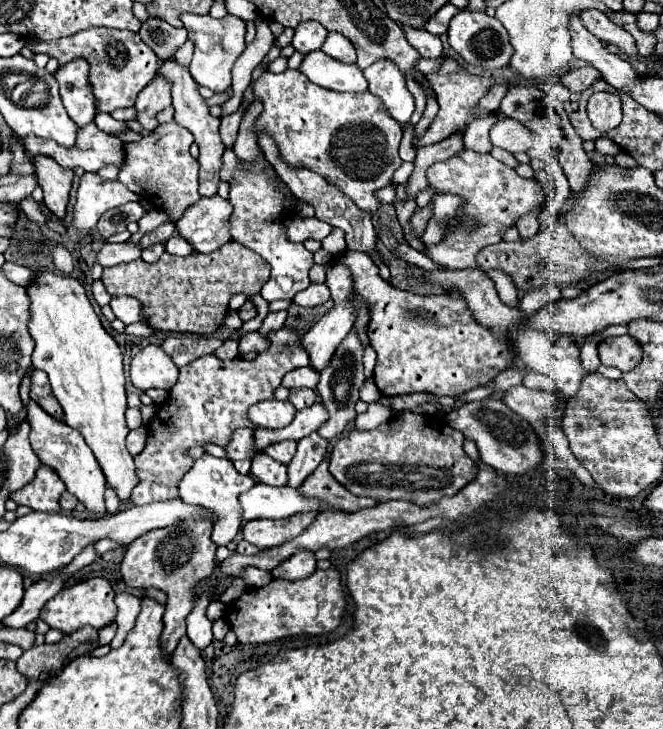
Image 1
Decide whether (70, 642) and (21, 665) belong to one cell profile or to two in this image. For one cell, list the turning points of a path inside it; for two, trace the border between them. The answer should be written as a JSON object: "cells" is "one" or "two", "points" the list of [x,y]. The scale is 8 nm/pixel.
{"cells":"one","points":[[48,660]]}

